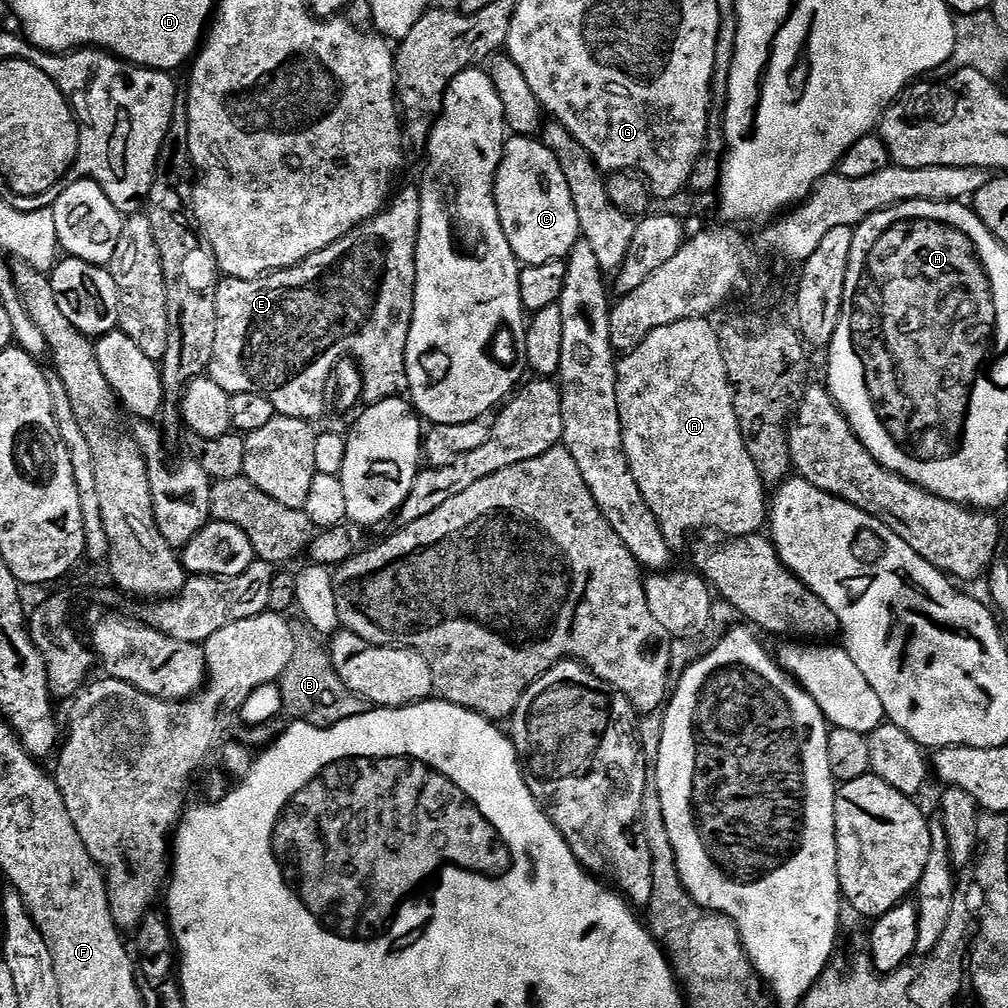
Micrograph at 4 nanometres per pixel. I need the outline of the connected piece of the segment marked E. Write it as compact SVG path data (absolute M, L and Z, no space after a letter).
M402 188L379 216L364 221L350 235L326 246L326 250L318 250L318 254L310 254L300 264L269 272L256 280L233 276L221 279L216 295L214 358L207 375L222 390L229 394L263 394L274 402L279 415L316 422L324 412L336 363L351 357L364 376L365 405L407 393L406 342L414 318L420 189Z

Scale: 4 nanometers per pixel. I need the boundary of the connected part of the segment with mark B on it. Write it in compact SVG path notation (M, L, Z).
M301 639L296 645L290 666L280 675L280 702L285 713L289 712L296 720L305 720L313 729L326 730L341 725L345 720L372 711L374 705L354 694L342 682L334 670L332 657L327 647L319 648L312 640Z

